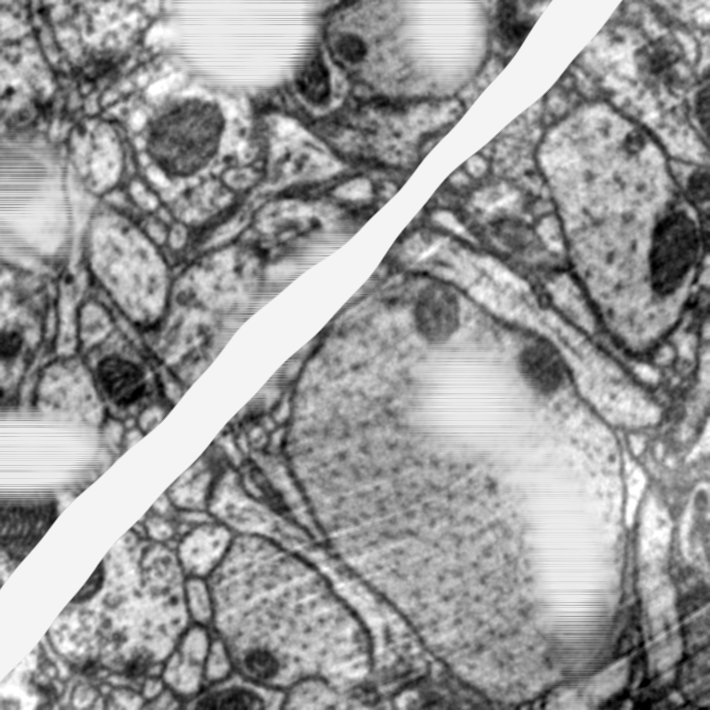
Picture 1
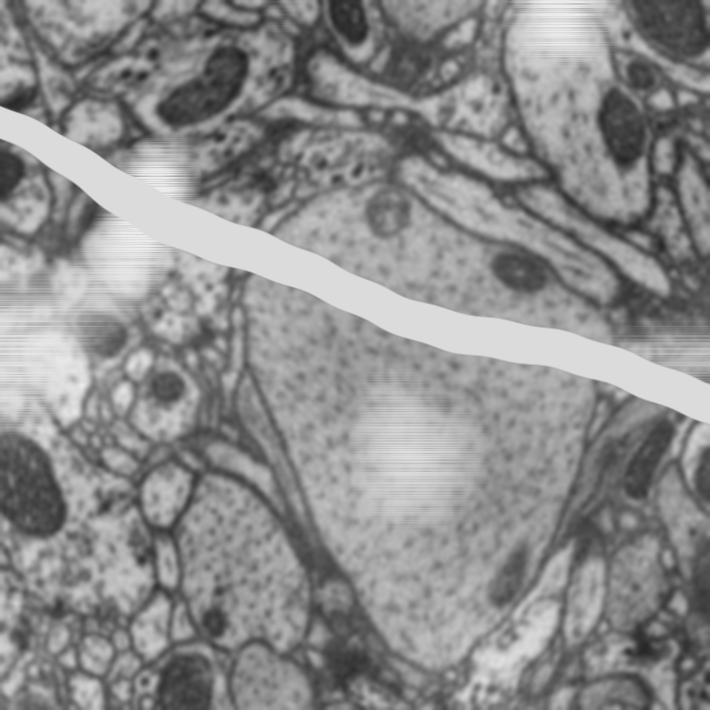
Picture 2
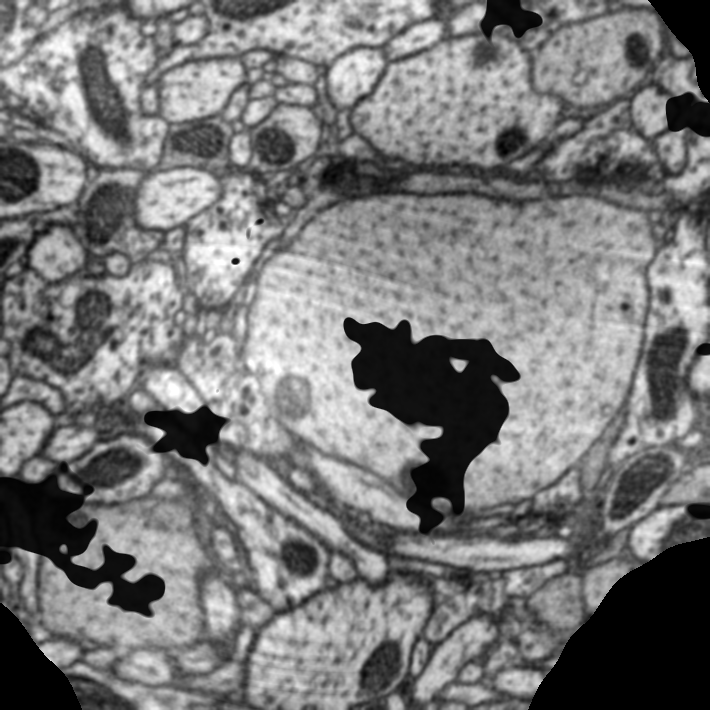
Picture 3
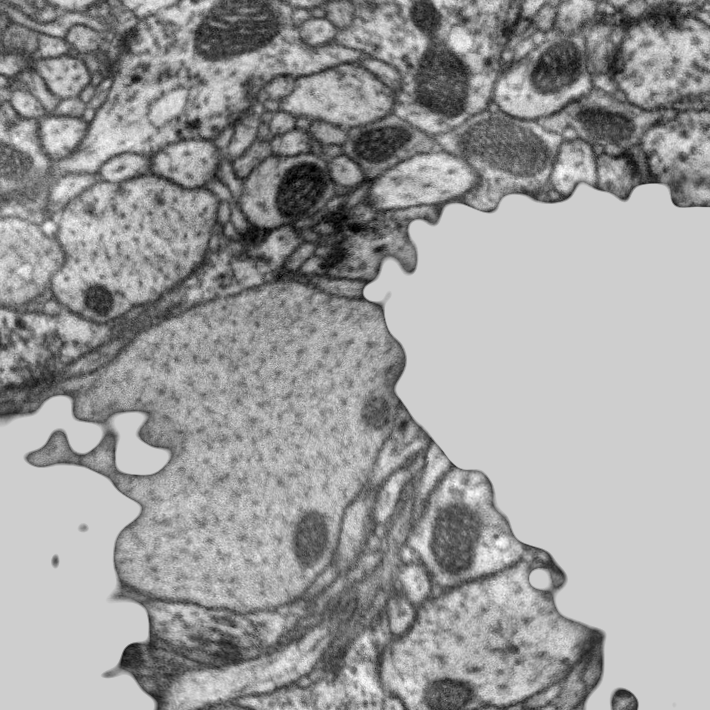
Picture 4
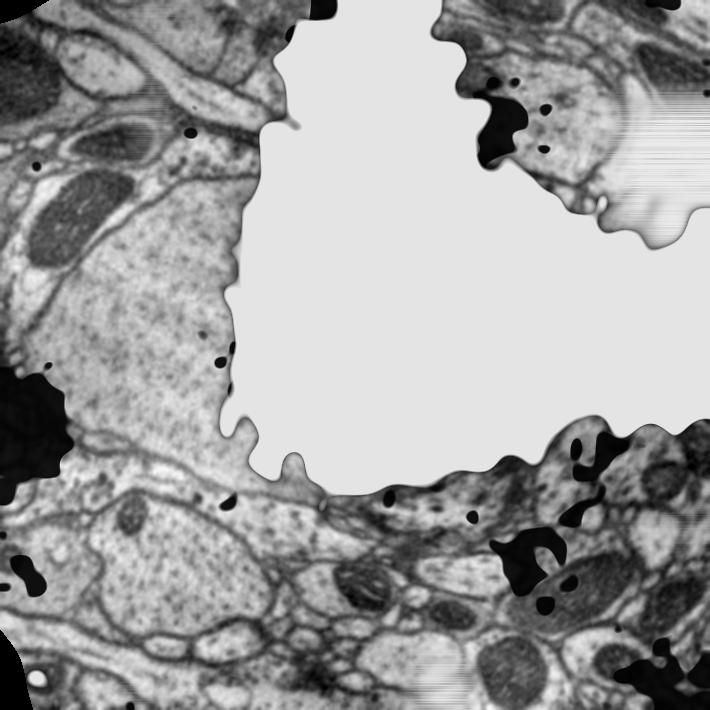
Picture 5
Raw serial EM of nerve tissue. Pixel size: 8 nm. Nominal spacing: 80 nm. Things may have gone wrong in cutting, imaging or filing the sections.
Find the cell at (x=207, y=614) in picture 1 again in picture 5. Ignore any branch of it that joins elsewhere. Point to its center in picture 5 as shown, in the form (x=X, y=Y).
(x=162, y=647)

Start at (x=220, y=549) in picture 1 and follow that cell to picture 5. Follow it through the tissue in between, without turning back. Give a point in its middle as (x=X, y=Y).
(x=239, y=639)

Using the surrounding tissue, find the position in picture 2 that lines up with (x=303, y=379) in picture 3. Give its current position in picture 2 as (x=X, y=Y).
(x=382, y=234)

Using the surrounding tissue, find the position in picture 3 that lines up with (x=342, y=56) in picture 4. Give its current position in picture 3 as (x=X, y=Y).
(x=185, y=58)

